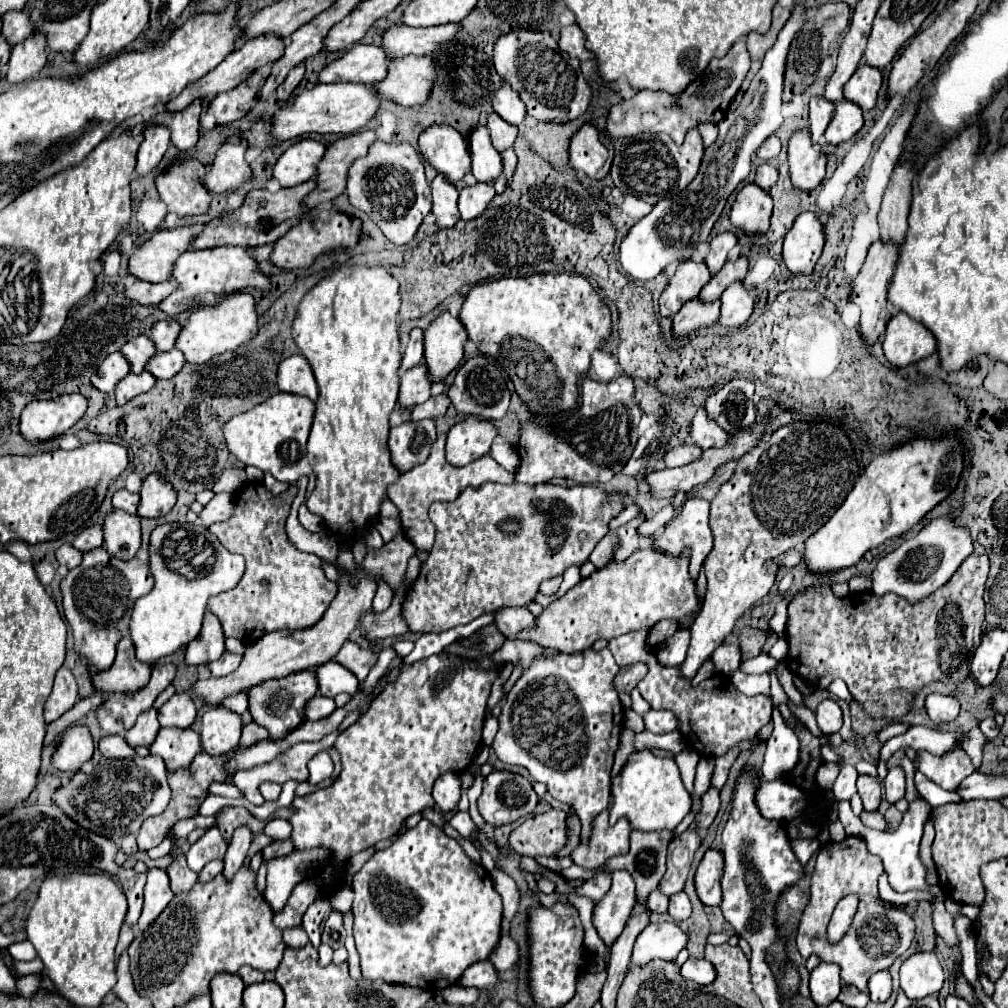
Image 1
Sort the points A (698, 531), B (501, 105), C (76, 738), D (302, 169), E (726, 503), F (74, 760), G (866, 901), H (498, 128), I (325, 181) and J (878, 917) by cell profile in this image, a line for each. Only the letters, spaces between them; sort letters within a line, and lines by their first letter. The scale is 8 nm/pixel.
A
B
C F
D
E
G J
H
I

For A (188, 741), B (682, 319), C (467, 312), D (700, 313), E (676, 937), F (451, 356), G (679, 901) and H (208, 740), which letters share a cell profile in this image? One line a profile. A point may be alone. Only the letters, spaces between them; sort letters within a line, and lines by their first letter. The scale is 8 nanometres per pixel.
A
B D
C
E
F
G
H

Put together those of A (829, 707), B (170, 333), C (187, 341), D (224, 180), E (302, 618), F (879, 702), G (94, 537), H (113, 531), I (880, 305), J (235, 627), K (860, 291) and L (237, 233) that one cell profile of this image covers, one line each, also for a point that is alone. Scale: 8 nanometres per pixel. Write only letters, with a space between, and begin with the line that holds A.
A
B
C
D
E J
F
G
H
I K
L

